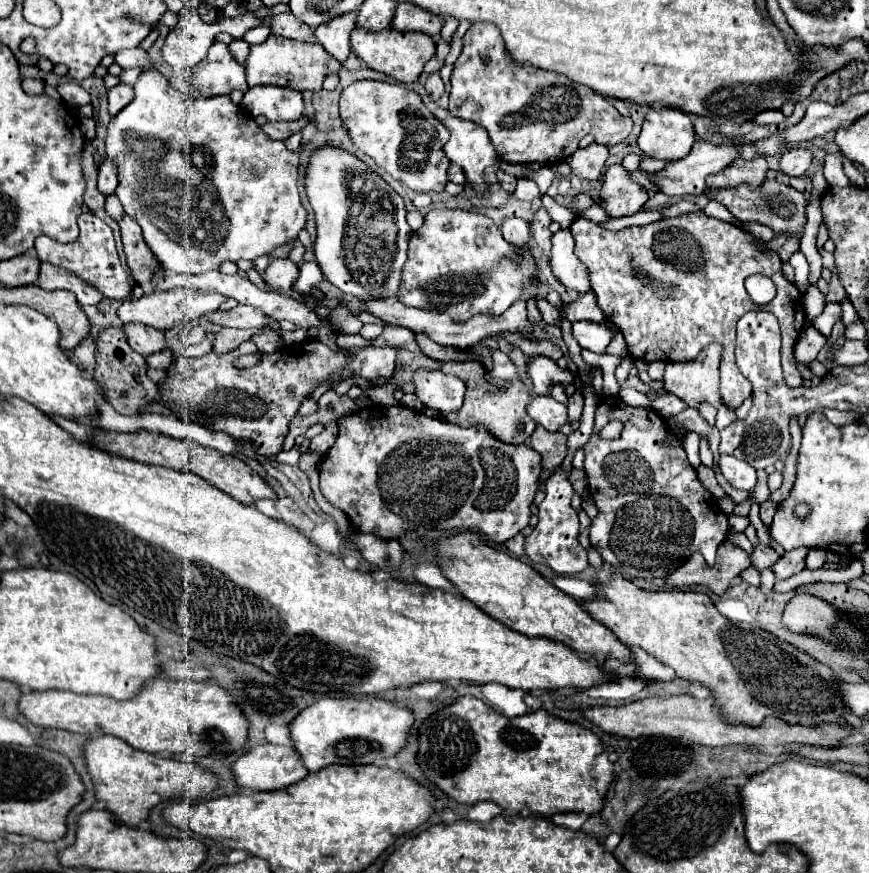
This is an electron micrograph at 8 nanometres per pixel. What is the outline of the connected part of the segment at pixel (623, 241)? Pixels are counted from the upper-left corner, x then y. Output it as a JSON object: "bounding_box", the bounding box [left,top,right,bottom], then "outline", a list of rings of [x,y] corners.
{"bounding_box":[570,212,806,410],"outline":[[[704,212],[696,214],[684,214],[678,218],[662,218],[654,224],[648,226],[630,226],[618,232],[606,230],[600,224],[586,220],[582,216],[576,216],[570,232],[574,236],[576,248],[574,254],[588,266],[590,272],[590,286],[596,294],[596,300],[600,304],[600,310],[604,312],[606,320],[610,320],[614,326],[618,326],[626,338],[628,352],[634,360],[642,360],[646,364],[650,362],[692,362],[704,346],[710,342],[722,344],[722,356],[720,370],[722,370],[722,380],[720,380],[720,394],[724,406],[736,410],[752,392],[752,384],[748,384],[748,378],[740,374],[734,362],[734,336],[736,336],[736,322],[750,310],[760,310],[750,304],[750,296],[744,288],[744,280],[750,274],[764,274],[768,276],[776,288],[778,294],[772,300],[772,304],[764,306],[762,310],[772,310],[776,312],[776,318],[781,330],[781,364],[783,364],[783,375],[788,386],[802,386],[804,378],[800,370],[796,368],[796,358],[794,358],[794,344],[798,340],[798,334],[804,328],[806,322],[806,312],[804,312],[804,296],[802,292],[788,282],[782,272],[780,272],[780,258],[776,252],[760,252],[758,240],[750,234],[744,232],[742,228],[708,218]]]}

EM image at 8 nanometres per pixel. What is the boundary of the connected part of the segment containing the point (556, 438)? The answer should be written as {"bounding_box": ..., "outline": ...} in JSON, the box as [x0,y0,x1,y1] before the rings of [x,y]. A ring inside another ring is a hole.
{"bounding_box":[530,428,568,472],"outline":[[[536,428],[530,436],[530,446],[542,456],[542,468],[548,472],[554,472],[562,460],[566,458],[568,446],[566,436],[562,432],[548,432],[544,428]]]}

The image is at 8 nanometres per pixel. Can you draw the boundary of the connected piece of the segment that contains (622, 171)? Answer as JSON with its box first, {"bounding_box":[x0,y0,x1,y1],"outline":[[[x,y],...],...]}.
{"bounding_box":[600,164,646,218],"outline":[[[622,164],[610,166],[604,174],[600,204],[612,218],[632,216],[646,204],[646,188],[634,182]]]}

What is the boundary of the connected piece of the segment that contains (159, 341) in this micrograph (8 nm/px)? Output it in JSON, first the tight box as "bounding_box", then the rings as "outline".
{"bounding_box":[124,324,168,356],"outline":[[[126,324],[124,332],[128,336],[128,344],[142,356],[150,356],[168,348],[168,340],[162,330],[148,328],[144,324]]]}

